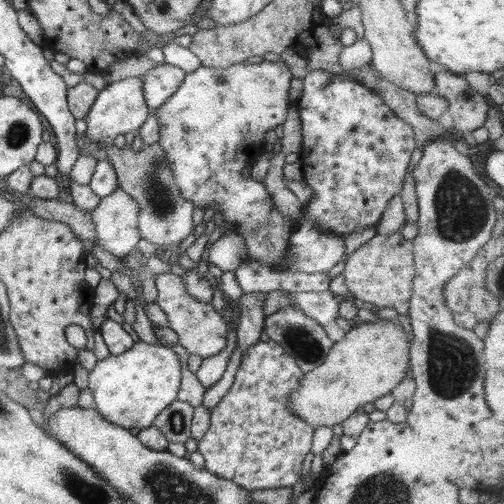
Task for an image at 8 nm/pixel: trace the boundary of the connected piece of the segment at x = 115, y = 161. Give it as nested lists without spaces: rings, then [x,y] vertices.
[[[98,142],[106,158],[117,172],[118,184],[125,190],[139,206],[139,231],[141,238],[157,244],[160,249],[169,246],[172,253],[179,254],[179,246],[190,236],[198,218],[194,213],[195,206],[180,194],[166,153],[158,142],[144,144],[140,152],[126,144],[126,149],[118,149],[112,142]]]

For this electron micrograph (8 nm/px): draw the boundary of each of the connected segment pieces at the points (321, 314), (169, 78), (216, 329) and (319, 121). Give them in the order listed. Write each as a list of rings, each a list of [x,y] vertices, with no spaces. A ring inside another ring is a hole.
[[[330,289],[324,292],[295,292],[289,294],[290,305],[297,306],[304,314],[311,316],[318,324],[332,324],[340,315],[341,299]]]
[[[166,63],[147,71],[142,88],[148,108],[155,110],[162,106],[178,90],[184,77],[185,72],[181,68]]]
[[[171,272],[157,274],[155,287],[158,291],[156,302],[167,316],[167,326],[176,332],[178,343],[189,354],[198,354],[202,359],[206,359],[226,348],[227,343],[232,340],[232,335],[228,330],[229,326],[211,303],[196,300],[186,290],[180,275]]]
[[[314,69],[309,70],[302,84],[302,96],[294,103],[302,125],[300,163],[303,180],[315,196],[309,205],[304,206],[304,217],[307,214],[323,230],[344,237],[362,228],[372,228],[379,223],[390,200],[402,190],[412,152],[416,148],[413,128],[392,112],[382,96],[349,78]]]

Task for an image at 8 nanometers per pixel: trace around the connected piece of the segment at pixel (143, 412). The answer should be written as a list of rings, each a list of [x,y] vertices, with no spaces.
[[[139,341],[120,355],[97,360],[88,376],[88,390],[105,420],[128,430],[142,430],[152,426],[158,414],[177,400],[180,373],[180,360],[170,348]]]

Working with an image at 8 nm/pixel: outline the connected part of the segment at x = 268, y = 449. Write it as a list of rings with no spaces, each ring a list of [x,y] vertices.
[[[272,339],[268,342],[260,340],[248,348],[242,356],[232,388],[218,405],[209,411],[210,427],[197,445],[197,450],[205,460],[203,468],[219,477],[234,481],[234,484],[246,491],[293,487],[301,478],[302,462],[312,448],[315,430],[310,424],[302,422],[288,404],[288,397],[300,387],[304,374],[296,366],[294,358],[286,354]]]

